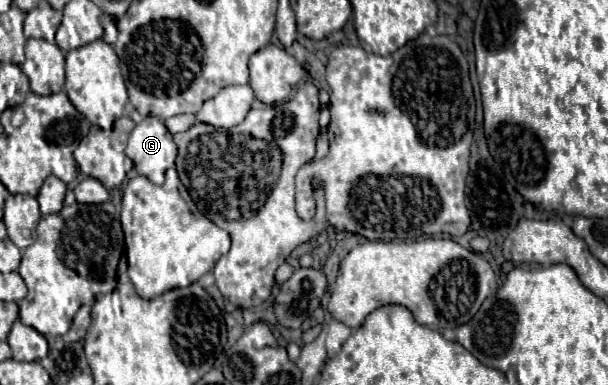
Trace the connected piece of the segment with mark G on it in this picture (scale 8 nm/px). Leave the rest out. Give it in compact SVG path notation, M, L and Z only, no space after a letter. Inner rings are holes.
M146 117L130 133L126 155L134 161L140 175L162 185L164 173L174 165L176 143L160 117Z

